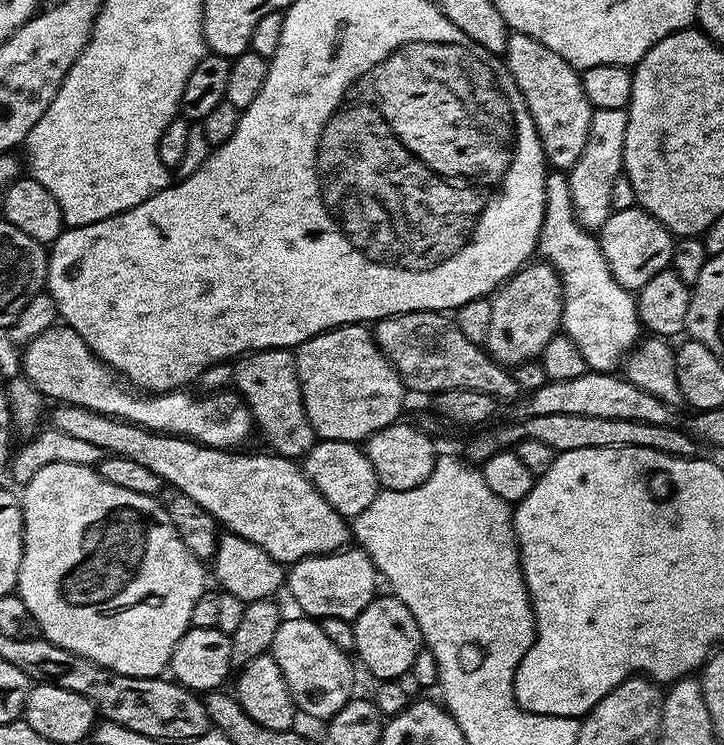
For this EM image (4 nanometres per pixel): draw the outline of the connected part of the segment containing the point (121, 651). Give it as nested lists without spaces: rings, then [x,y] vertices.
[[[54,462],[42,466],[28,484],[22,488],[22,503],[24,505],[24,553],[20,567],[20,582],[18,594],[26,606],[30,606],[30,614],[38,622],[43,639],[54,642],[82,658],[90,658],[103,668],[114,670],[118,674],[126,674],[134,678],[160,676],[171,665],[172,655],[180,639],[190,627],[190,614],[194,610],[194,602],[206,590],[204,584],[205,565],[197,560],[190,550],[178,538],[174,526],[168,517],[167,507],[159,499],[146,494],[134,494],[134,490],[122,490],[122,486],[113,486],[97,474],[95,467],[72,465],[70,462]]]

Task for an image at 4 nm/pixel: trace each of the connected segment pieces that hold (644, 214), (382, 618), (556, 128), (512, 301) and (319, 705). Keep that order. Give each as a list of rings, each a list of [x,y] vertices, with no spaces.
[[[639,206],[630,210],[612,212],[598,229],[598,239],[602,254],[614,274],[614,278],[629,290],[639,290],[662,269],[672,263],[674,237],[667,226],[658,222],[649,212]]]
[[[391,594],[377,595],[358,614],[352,625],[356,639],[355,655],[360,656],[362,663],[368,667],[368,672],[376,676],[377,681],[400,680],[407,677],[414,666],[414,658],[422,650],[424,639],[418,630],[418,622],[414,622],[414,614],[406,610],[406,606],[396,596]]]
[[[512,32],[502,59],[530,110],[545,161],[553,169],[571,170],[588,141],[590,118],[594,111],[582,90],[580,72],[566,62],[562,54],[554,54],[550,46],[542,46],[542,42],[538,42],[538,38],[530,38],[529,33]]]
[[[529,262],[516,272],[491,297],[490,332],[485,341],[488,354],[510,368],[539,359],[550,338],[561,331],[564,318],[564,287],[560,275],[547,262]]]
[[[281,619],[278,634],[274,634],[270,654],[274,662],[278,662],[278,670],[286,678],[286,686],[294,698],[297,709],[316,720],[331,720],[346,702],[353,699],[352,692],[352,660],[349,653],[344,652],[330,638],[326,638],[323,627],[315,619],[300,620]]]

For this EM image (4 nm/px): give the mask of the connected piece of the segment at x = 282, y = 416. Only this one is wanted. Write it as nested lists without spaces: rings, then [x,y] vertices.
[[[271,348],[239,357],[234,364],[234,388],[247,402],[259,435],[264,435],[275,455],[299,461],[315,446],[318,437],[306,418],[295,351]]]

